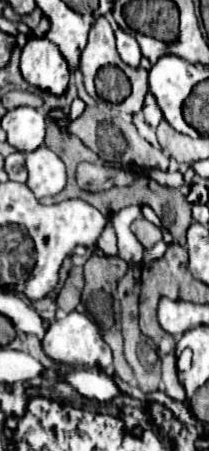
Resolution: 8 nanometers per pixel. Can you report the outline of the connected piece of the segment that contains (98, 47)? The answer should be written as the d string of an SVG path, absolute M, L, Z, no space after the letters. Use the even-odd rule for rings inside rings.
M103 16L103 18L95 20L95 26L91 26L89 42L81 54L81 74L83 74L85 88L87 88L89 96L95 98L93 78L101 66L107 65L117 66L123 71L121 66L125 66L125 63L119 58L119 54L115 50L113 28L111 28L109 20Z

